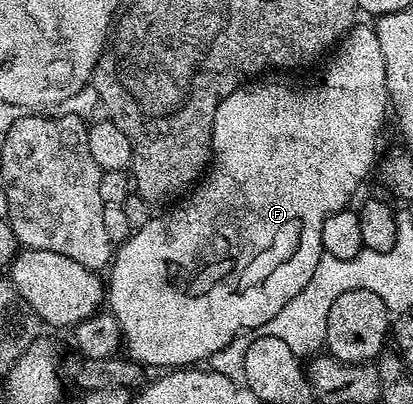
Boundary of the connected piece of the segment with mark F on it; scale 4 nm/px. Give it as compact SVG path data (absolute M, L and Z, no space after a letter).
M357 24L357 25L356 25L356 26L355 26L355 27L353 27L353 28L351 28L351 29L349 29L349 30L348 30L348 32L347 32L347 33L345 33L345 34L344 34L344 36L343 36L343 37L341 37L341 38L340 38L340 40L339 40L339 42L338 42L338 44L337 44L337 45L336 45L336 46L335 46L335 49L334 49L334 52L333 52L333 53L332 53L332 54L331 54L331 56L329 56L329 57L328 57L328 58L327 58L327 61L328 61L328 60L329 60L329 61L328 61L328 66L326 66L326 67L325 67L325 69L324 69L324 70L322 70L322 71L321 71L321 73L320 73L320 78L318 78L318 79L317 79L317 81L264 81L264 80L268 80L268 79L253 79L253 80L250 80L250 81L245 81L245 82L244 82L244 84L243 84L243 85L239 85L239 87L238 87L238 88L237 88L237 89L235 89L235 90L234 90L234 92L233 92L233 93L231 93L231 94L230 94L230 95L226 95L226 99L222 99L222 103L218 103L218 111L214 111L214 127L213 127L213 128L212 128L212 156L211 156L211 158L210 158L210 164L209 164L209 166L208 166L208 168L207 168L207 170L206 170L206 172L205 172L205 173L204 173L204 174L203 174L203 177L202 177L202 180L201 180L201 181L200 181L200 182L199 182L199 184L197 184L197 185L196 185L196 186L195 186L195 189L194 189L194 192L193 192L193 193L192 193L192 194L191 194L191 195L188 195L188 196L192 196L192 195L193 195L193 197L188 197L188 196L185 196L185 197L184 197L184 198L183 198L183 201L184 201L184 200L185 200L185 201L184 201L184 205L180 205L180 204L177 204L177 205L176 205L176 206L175 206L175 207L172 207L172 208L176 208L176 207L177 207L177 209L172 209L172 210L170 210L170 211L169 211L169 213L164 213L164 214L162 214L162 215L161 215L161 217L160 217L160 214L159 214L159 215L153 215L153 216L152 216L152 218L151 218L151 219L150 219L150 220L149 220L149 221L148 221L148 222L146 222L146 223L145 223L145 224L144 224L144 225L142 225L142 226L139 226L139 228L137 228L137 229L136 229L136 230L135 230L135 232L133 232L133 233L136 233L136 234L134 234L134 235L133 235L133 237L128 237L128 238L126 238L126 239L125 239L125 241L124 241L124 242L122 242L122 243L121 243L121 245L118 245L118 248L117 248L117 249L116 249L116 250L115 250L115 253L114 253L114 256L113 256L113 258L112 258L112 260L111 260L111 262L110 262L110 268L109 268L109 269L108 269L108 270L107 270L107 273L108 273L108 272L109 272L109 273L108 273L108 277L107 277L107 273L106 273L106 305L107 305L107 308L108 308L108 309L109 309L109 310L110 310L110 311L111 311L111 313L113 313L113 314L114 314L114 315L115 315L115 316L116 316L116 319L117 319L117 321L118 321L118 323L119 323L119 324L120 324L120 336L121 336L121 338L122 338L122 345L123 345L123 348L124 348L124 349L125 349L125 350L126 350L126 349L127 349L127 348L128 348L128 353L127 353L127 356L128 356L128 357L129 357L129 358L131 358L131 360L134 360L134 361L137 361L137 363L139 363L139 365L147 365L147 366L149 366L149 367L155 367L155 365L168 365L168 366L164 366L164 367L196 367L196 366L199 366L199 365L200 365L200 364L201 364L201 363L204 363L204 362L207 362L207 360L208 360L208 358L210 358L210 357L215 357L215 356L217 356L217 355L220 355L220 354L223 354L223 353L224 353L224 352L225 352L225 350L227 350L227 349L224 349L224 348L226 348L226 347L227 347L227 345L228 345L228 344L230 344L230 343L231 343L231 341L232 341L232 340L234 340L234 339L235 339L235 337L236 337L236 336L238 336L238 335L239 335L239 333L244 333L244 332L246 332L246 331L247 331L247 329L252 329L252 331L259 331L259 330L260 330L260 328L262 328L262 327L263 327L263 325L265 325L265 324L266 324L266 323L270 323L270 319L274 319L274 315L278 315L278 311L282 311L282 307L286 307L286 303L290 303L290 299L294 299L294 295L298 295L298 291L302 291L302 287L306 287L306 283L310 283L310 275L314 275L314 267L318 267L318 259L319 259L319 258L320 258L320 256L321 256L321 255L322 255L322 223L326 223L326 219L327 219L327 218L328 218L328 217L329 217L329 216L330 216L330 215L334 215L334 214L335 214L335 213L336 213L336 212L338 212L338 210L339 210L339 209L347 209L347 208L349 208L349 205L350 205L350 202L348 202L348 200L350 200L350 199L351 199L351 197L352 197L352 196L354 196L354 195L355 195L355 193L356 193L356 188L358 188L358 187L359 187L359 185L360 185L360 184L362 184L362 183L363 183L363 181L364 181L364 180L366 180L366 179L367 179L367 177L368 177L368 172L370 172L370 171L371 171L371 169L372 169L372 172L373 172L373 169L374 169L374 166L375 166L375 165L376 165L376 164L377 164L377 161L378 161L378 153L377 153L377 157L376 157L376 140L378 140L378 139L379 139L379 137L380 137L380 128L382 128L382 127L383 127L383 125L384 125L384 112L385 112L385 113L386 113L386 114L387 114L387 113L388 113L388 112L389 112L389 109L390 109L390 102L389 102L389 99L388 99L388 88L387 88L387 87L386 87L386 63L385 63L385 62L384 62L384 60L383 60L383 59L382 59L382 43L378 43L378 35L377 35L377 34L376 34L376 30L375 30L375 28L373 28L373 26L372 26L372 25L371 25L371 24L369 24L369 25L360 25L360 26L359 26L359 25L360 25L360 24Z

